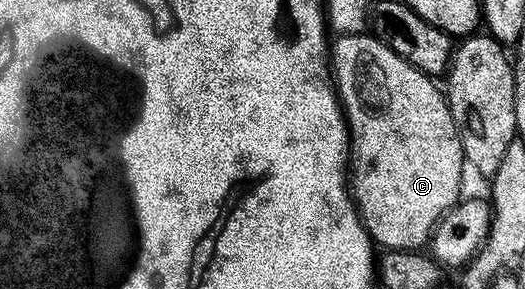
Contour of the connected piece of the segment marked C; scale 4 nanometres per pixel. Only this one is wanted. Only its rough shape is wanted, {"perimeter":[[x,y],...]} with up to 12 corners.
{"perimeter":[[369,31],[331,69],[351,189],[420,250],[467,169],[442,86]]}

